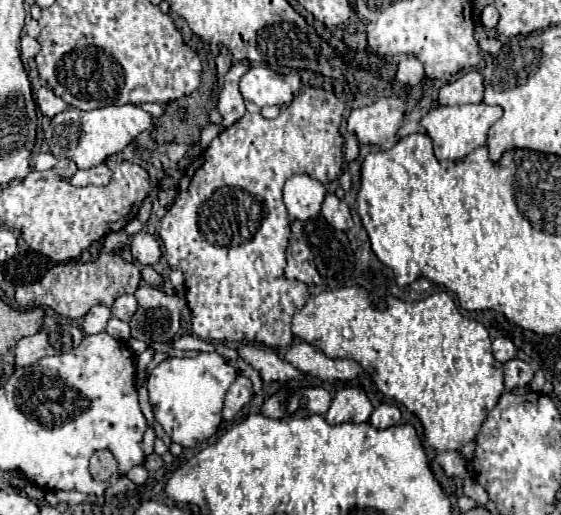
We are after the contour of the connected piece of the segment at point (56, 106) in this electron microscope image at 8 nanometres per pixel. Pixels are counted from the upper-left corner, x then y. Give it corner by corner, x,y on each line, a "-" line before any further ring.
42,87
38,93
36,93
36,103
38,103
38,107
40,107
40,111
46,115
46,117
54,117
54,115
58,115
58,113
62,113
68,105
60,99
60,97
56,97
54,93
52,93
52,89
48,89
48,87

